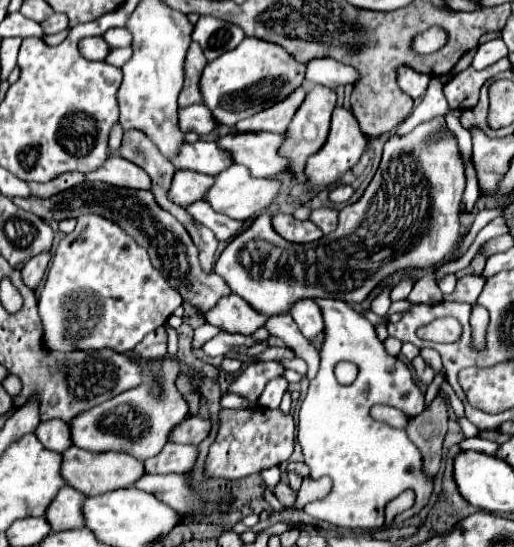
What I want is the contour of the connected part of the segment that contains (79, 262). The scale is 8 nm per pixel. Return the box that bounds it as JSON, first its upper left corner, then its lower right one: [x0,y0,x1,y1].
[39,214,181,352]

